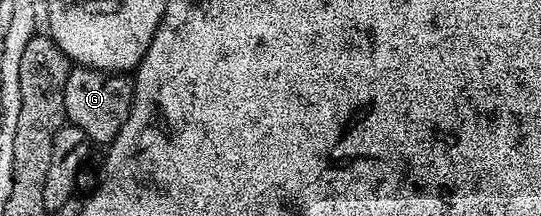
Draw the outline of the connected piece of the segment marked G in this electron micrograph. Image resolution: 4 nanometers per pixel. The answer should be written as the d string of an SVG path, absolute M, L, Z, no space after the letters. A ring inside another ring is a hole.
M74 66L70 70L67 85L63 89L65 117L72 126L87 133L90 144L112 143L119 129L123 129L123 121L127 121L131 104L133 104L133 79L128 74L96 71L90 67L79 66Z

